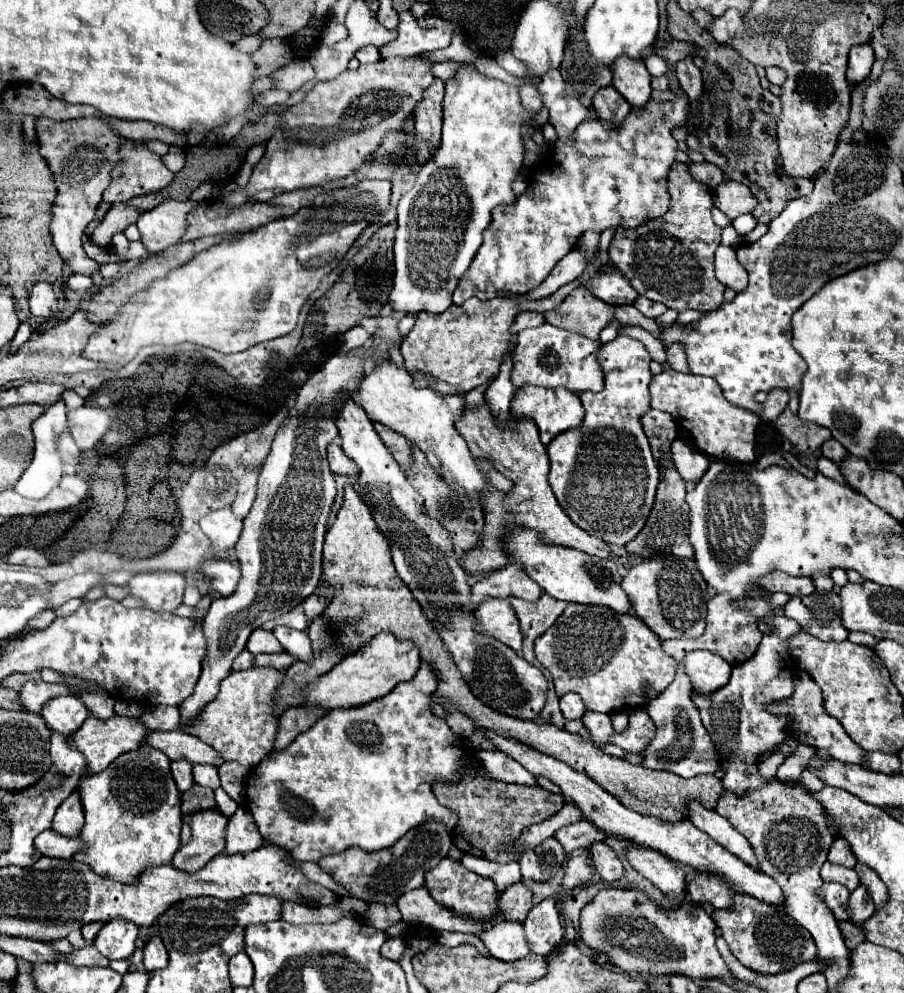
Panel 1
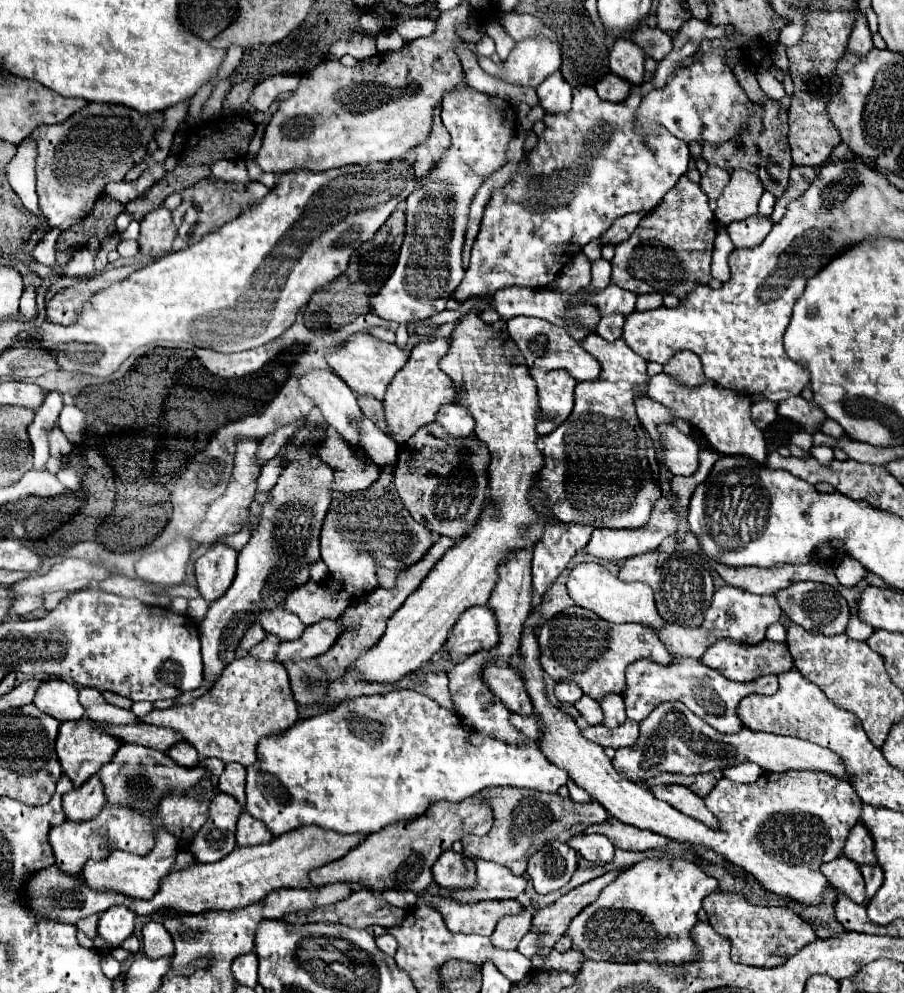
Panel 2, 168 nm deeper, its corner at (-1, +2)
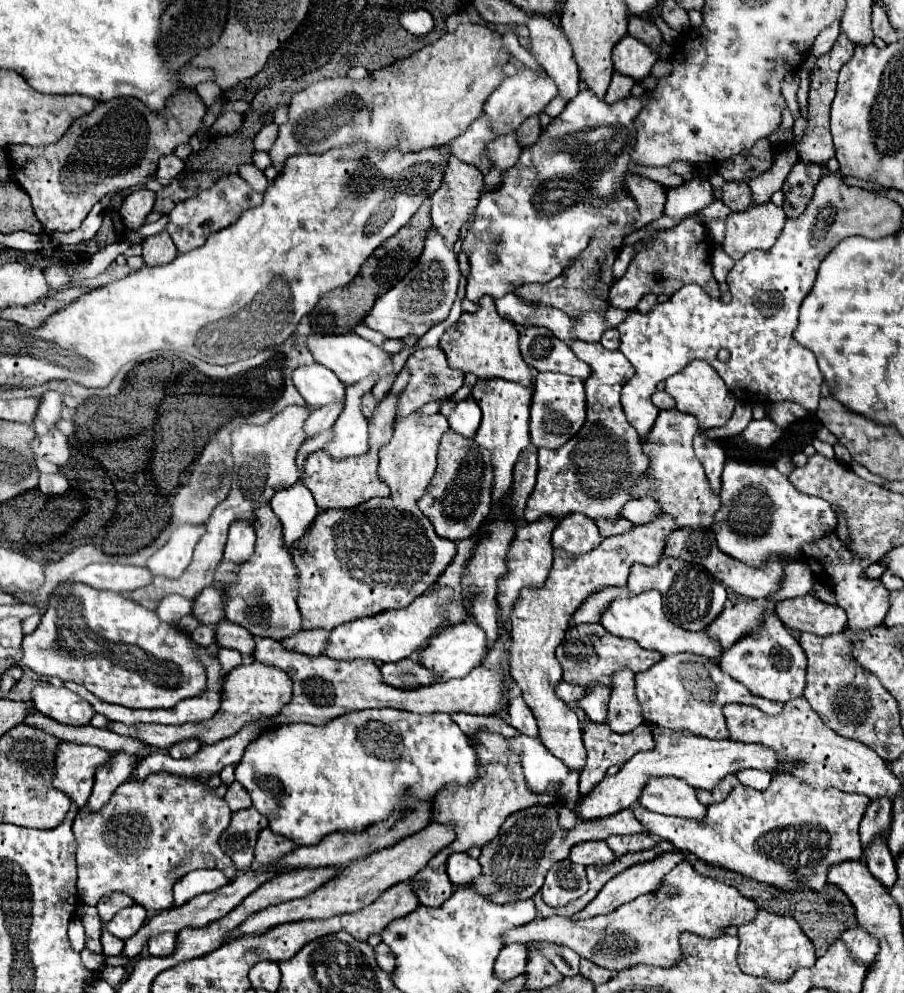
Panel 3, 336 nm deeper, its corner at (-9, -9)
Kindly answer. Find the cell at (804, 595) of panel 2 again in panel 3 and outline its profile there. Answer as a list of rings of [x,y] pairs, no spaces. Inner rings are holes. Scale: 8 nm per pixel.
[[[802,595],[794,599],[780,601],[776,605],[776,615],[794,631],[808,631],[816,635],[842,633],[846,627],[846,613],[836,605],[826,605],[814,595]]]

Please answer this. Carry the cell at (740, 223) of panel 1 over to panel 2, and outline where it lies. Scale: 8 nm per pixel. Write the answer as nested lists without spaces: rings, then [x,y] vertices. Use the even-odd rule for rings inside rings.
[[[764,192],[762,200],[760,200],[760,206],[758,206],[758,214],[760,216],[770,216],[772,210],[774,210],[774,202],[776,202],[776,198],[770,192]]]

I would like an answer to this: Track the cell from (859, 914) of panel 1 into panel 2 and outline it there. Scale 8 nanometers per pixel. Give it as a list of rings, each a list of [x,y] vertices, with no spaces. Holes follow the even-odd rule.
[[[860,866],[864,882],[866,882],[866,902],[870,902],[870,898],[874,898],[874,894],[878,892],[878,888],[882,886],[884,874],[880,866]]]

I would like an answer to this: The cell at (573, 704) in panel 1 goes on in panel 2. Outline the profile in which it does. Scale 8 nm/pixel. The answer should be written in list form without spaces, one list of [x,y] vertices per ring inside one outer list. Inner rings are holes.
[[[558,682],[554,694],[562,704],[574,704],[582,698],[582,690],[574,682]]]

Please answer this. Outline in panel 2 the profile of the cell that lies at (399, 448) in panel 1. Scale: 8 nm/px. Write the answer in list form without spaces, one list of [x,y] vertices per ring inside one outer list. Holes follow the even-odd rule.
[[[358,396],[358,402],[360,402],[360,406],[362,406],[364,416],[370,418],[384,434],[388,434],[390,430],[388,430],[388,426],[386,426],[386,418],[384,418],[384,408],[382,408],[382,404],[380,404],[376,398],[362,398],[362,396]]]

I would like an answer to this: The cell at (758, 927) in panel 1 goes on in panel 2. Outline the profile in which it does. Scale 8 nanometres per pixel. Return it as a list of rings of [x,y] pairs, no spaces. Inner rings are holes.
[[[714,892],[704,898],[702,908],[708,914],[708,922],[718,934],[730,940],[732,960],[740,964],[752,964],[762,968],[782,966],[790,956],[800,952],[806,944],[816,940],[816,934],[808,922],[804,922],[792,908],[766,908],[754,906],[744,900],[740,894],[732,892]]]

